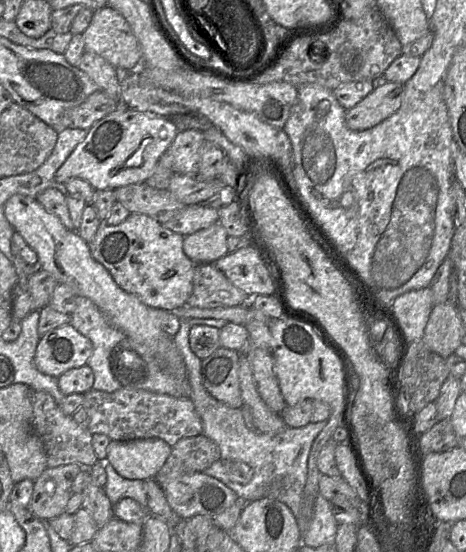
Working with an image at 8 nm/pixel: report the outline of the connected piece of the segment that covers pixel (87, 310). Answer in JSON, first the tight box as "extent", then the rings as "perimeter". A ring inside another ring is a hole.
{"extent":[70,297,125,392],"perimeter":[[[77,297],[76,305],[76,309],[70,314],[70,325],[87,337],[93,345],[93,352],[86,364],[94,373],[93,389],[105,392],[119,390],[123,386],[111,370],[110,355],[114,347],[125,338],[124,332],[109,323],[95,304],[89,299]]]}

